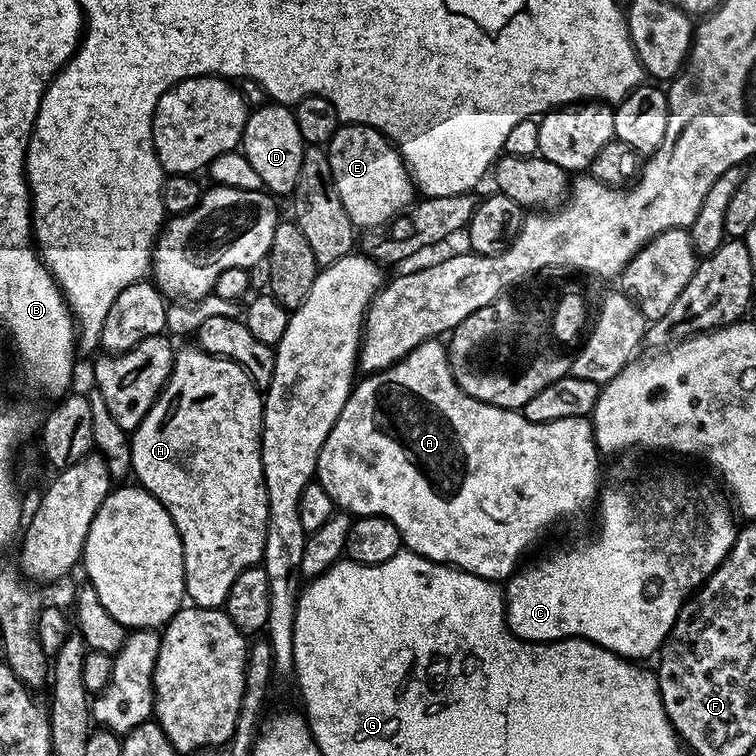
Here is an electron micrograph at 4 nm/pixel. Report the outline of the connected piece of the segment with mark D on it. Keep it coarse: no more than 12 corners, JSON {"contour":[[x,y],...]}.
{"contour":[[291,107],[249,111],[242,151],[261,185],[295,192],[305,147]]}

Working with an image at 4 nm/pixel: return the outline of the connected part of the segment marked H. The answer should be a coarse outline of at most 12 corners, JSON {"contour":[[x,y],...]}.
{"contour":[[198,346],[131,429],[184,591],[263,561],[261,389]]}

